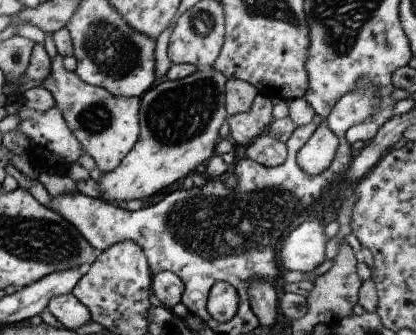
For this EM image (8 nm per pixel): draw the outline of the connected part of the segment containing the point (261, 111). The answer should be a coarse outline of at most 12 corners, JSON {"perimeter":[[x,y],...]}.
{"perimeter":[[255,96],[231,115],[229,139],[248,146],[273,122],[272,100]]}

